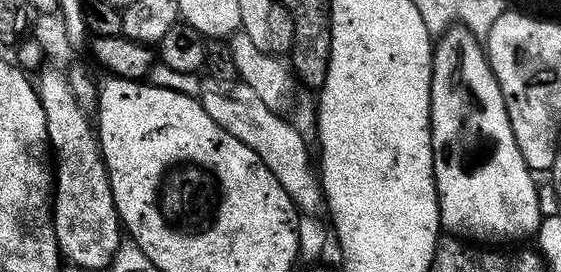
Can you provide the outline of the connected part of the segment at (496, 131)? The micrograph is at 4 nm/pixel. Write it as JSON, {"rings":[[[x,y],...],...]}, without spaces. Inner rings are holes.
{"rings":[[[451,26],[435,40],[432,53],[430,101],[432,102],[432,108],[430,109],[430,121],[432,122],[432,176],[436,178],[436,199],[440,203],[441,228],[453,236],[471,237],[476,241],[484,241],[480,239],[524,239],[527,235],[528,238],[535,236],[536,232],[540,230],[540,220],[542,218],[539,211],[538,183],[537,180],[532,180],[535,179],[533,172],[529,171],[526,161],[514,141],[514,129],[510,125],[510,117],[506,113],[506,105],[498,81],[488,64],[485,48],[481,46],[476,36],[472,35],[465,26]]]}

